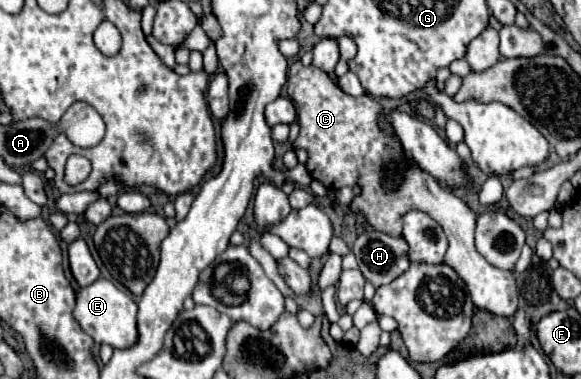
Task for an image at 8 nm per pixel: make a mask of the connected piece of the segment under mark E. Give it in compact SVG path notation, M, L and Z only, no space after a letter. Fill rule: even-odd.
M99 277L95 283L81 287L77 291L73 317L97 345L107 343L115 349L123 349L137 341L137 303L127 289L118 288L112 280Z

